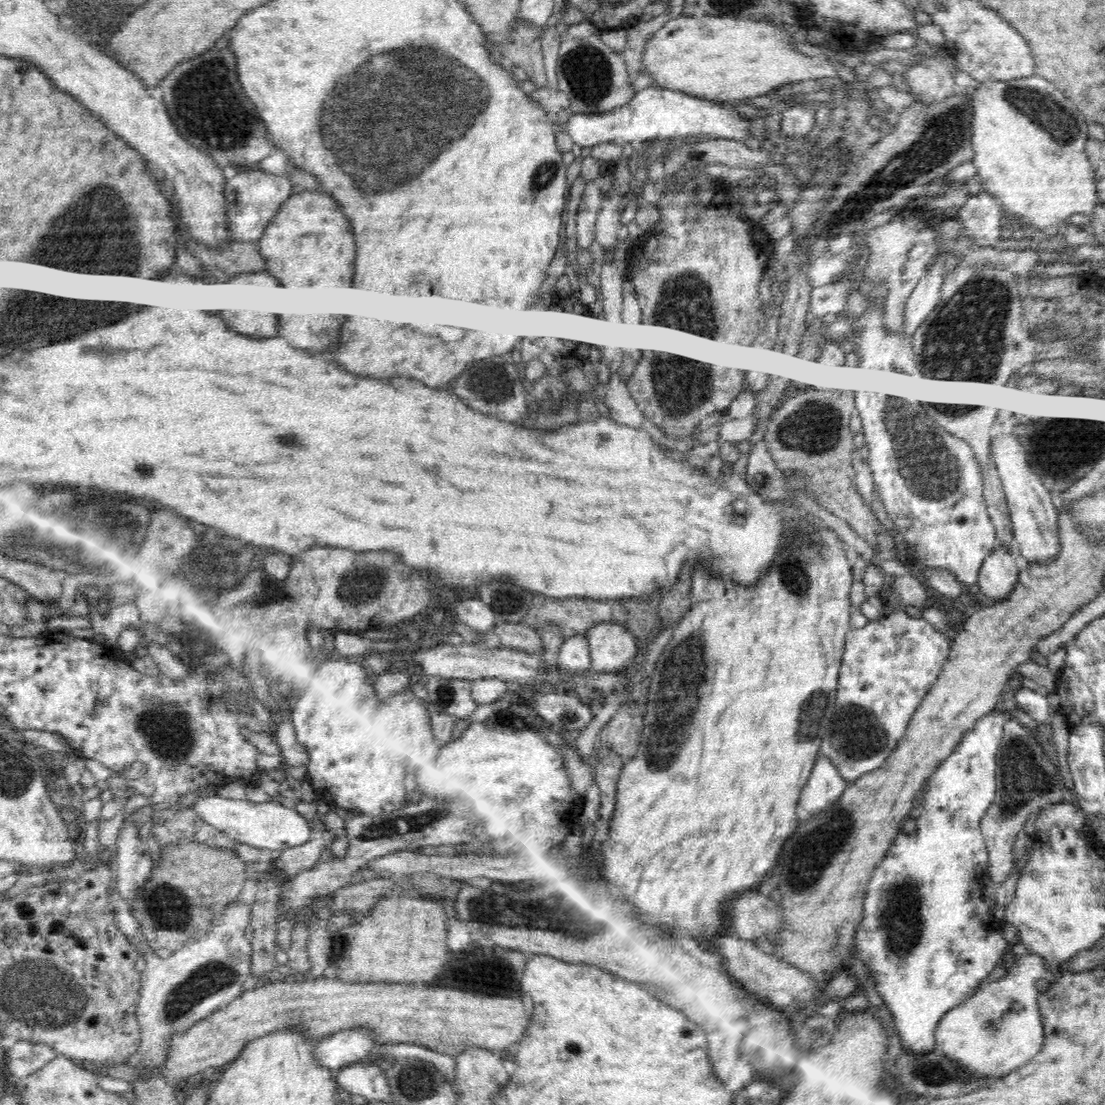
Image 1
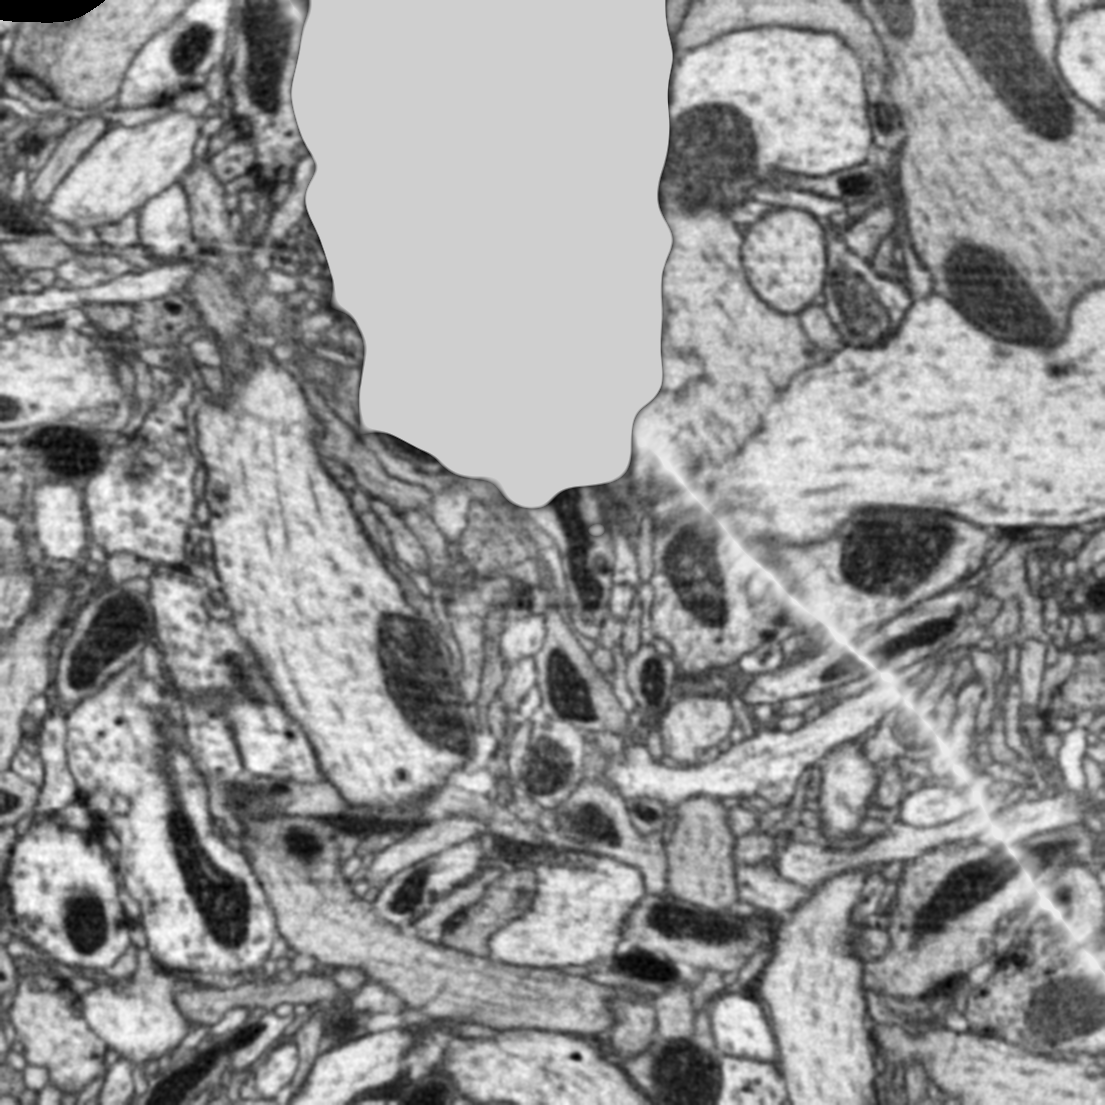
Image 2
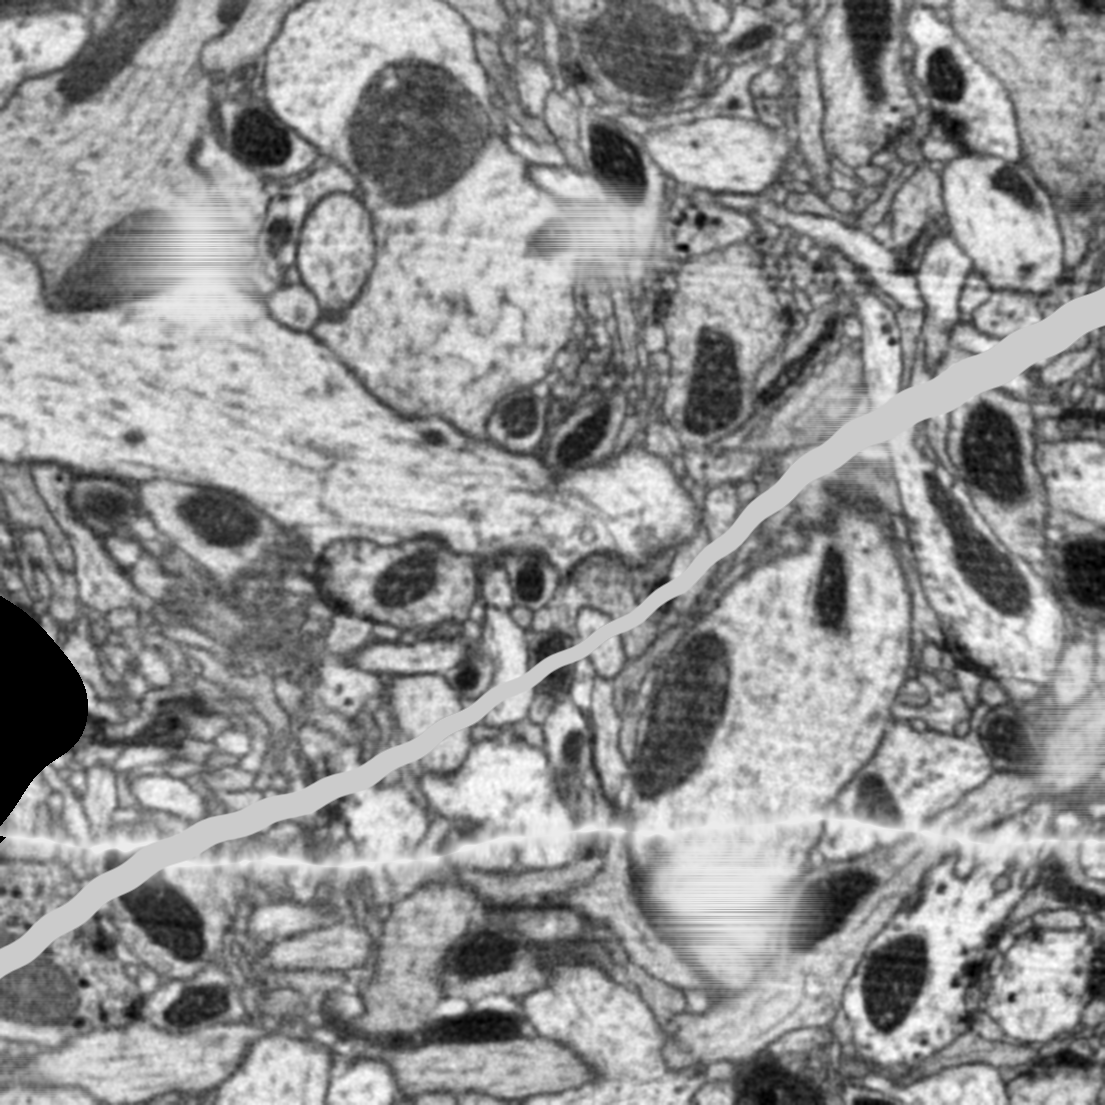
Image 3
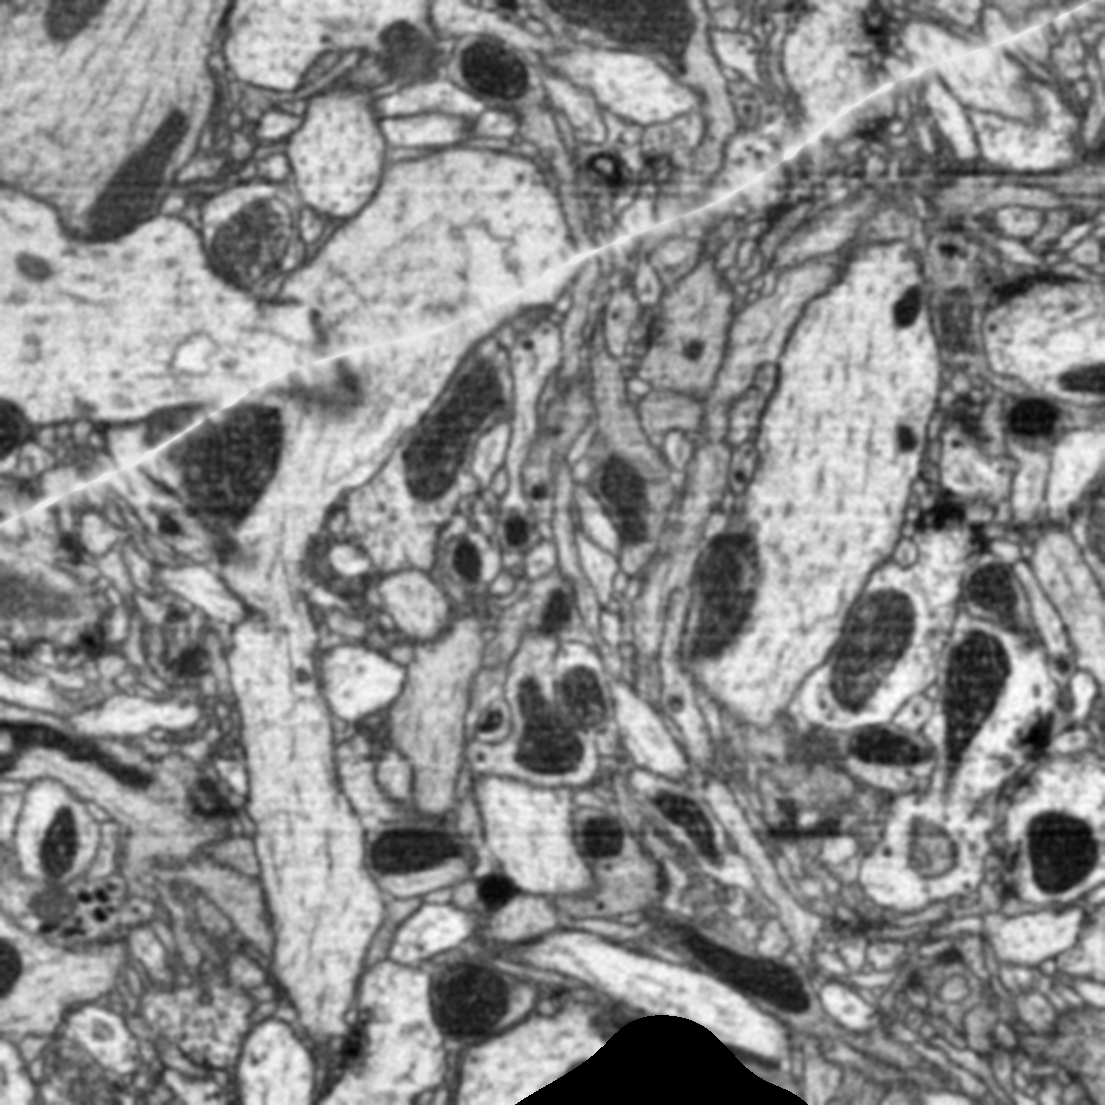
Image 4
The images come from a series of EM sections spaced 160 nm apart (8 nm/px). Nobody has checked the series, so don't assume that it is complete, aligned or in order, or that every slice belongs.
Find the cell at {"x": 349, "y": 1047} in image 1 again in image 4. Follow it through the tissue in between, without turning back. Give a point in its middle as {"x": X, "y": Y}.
{"x": 431, "y": 930}

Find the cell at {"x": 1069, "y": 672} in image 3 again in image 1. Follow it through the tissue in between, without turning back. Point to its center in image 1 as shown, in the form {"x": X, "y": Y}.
{"x": 999, "y": 575}

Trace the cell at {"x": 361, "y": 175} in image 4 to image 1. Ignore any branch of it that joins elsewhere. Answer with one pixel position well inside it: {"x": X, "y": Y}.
{"x": 308, "y": 245}

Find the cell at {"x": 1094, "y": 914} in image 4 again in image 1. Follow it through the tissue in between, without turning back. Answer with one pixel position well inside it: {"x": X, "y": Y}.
{"x": 1088, "y": 1055}

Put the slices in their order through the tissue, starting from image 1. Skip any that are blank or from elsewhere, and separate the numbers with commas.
1, 3, 2, 4

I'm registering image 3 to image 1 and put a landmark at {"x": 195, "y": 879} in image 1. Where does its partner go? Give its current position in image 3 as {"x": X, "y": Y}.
{"x": 196, "y": 895}

